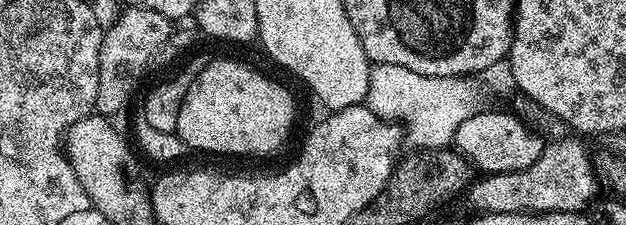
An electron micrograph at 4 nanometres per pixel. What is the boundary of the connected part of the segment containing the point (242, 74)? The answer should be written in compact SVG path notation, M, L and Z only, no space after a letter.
M216 59L205 62L202 73L188 86L175 132L193 152L268 155L287 141L295 115L296 103L282 84L236 59Z

